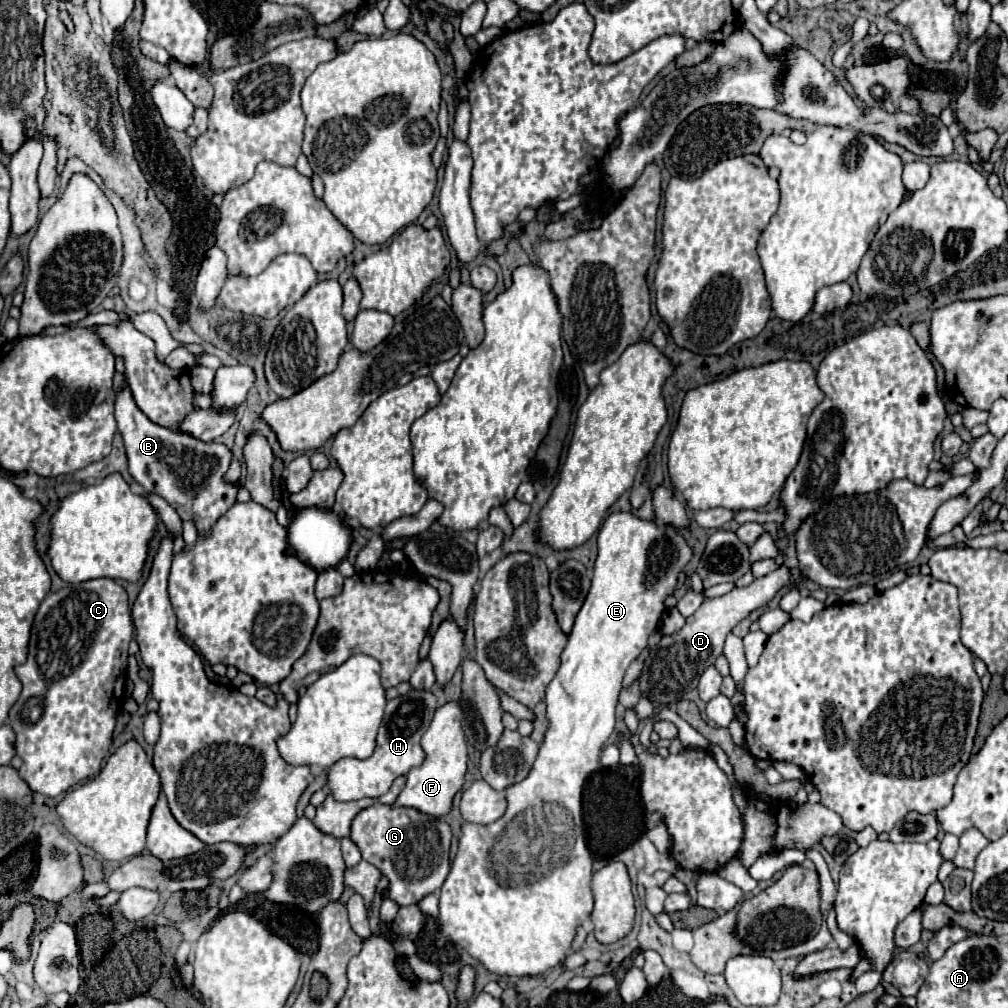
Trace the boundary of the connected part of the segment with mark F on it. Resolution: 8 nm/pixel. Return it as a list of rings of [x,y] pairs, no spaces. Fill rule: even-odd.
[[[448,702],[436,710],[434,720],[426,730],[426,734],[422,736],[420,744],[424,750],[424,762],[406,774],[406,786],[392,806],[414,808],[422,814],[440,818],[450,812],[452,798],[462,788],[464,776],[466,776],[468,748],[466,748],[466,738],[462,730],[462,710],[456,702]]]

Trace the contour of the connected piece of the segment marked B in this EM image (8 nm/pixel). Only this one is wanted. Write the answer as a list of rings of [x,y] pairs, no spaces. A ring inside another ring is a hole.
[[[128,384],[116,396],[116,422],[128,454],[128,470],[144,486],[146,492],[160,494],[182,520],[194,520],[200,534],[208,534],[210,526],[236,502],[238,488],[224,482],[232,452],[224,444],[200,442],[190,434],[180,434],[150,422],[136,406]]]

